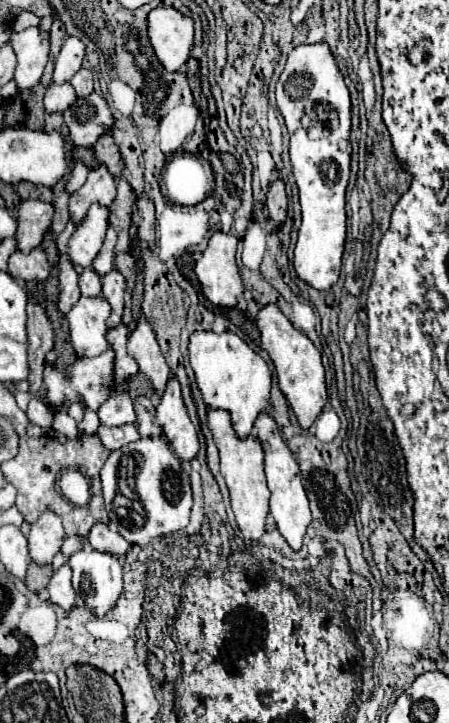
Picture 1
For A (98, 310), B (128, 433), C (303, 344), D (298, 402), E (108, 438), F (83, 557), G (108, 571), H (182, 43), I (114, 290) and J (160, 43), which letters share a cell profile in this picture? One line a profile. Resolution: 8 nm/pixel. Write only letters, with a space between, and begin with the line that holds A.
A
B E
C D
F G
H J
I

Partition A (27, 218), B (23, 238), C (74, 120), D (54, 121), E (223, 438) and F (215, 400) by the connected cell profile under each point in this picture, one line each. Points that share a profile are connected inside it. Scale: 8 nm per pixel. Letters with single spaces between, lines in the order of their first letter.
A B
C
D
E
F

